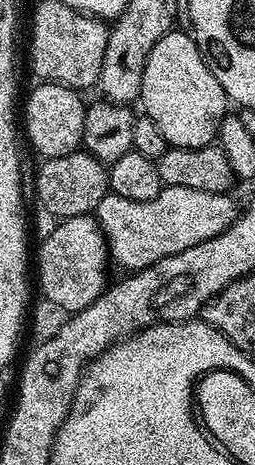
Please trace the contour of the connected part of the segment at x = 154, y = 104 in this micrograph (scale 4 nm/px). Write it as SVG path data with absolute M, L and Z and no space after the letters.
M170 31L151 47L151 55L147 55L147 67L143 67L143 83L139 105L142 105L144 116L155 119L155 127L163 131L163 139L174 149L194 149L214 144L221 121L227 116L227 98L219 79L211 75L199 47L193 42L188 32Z

